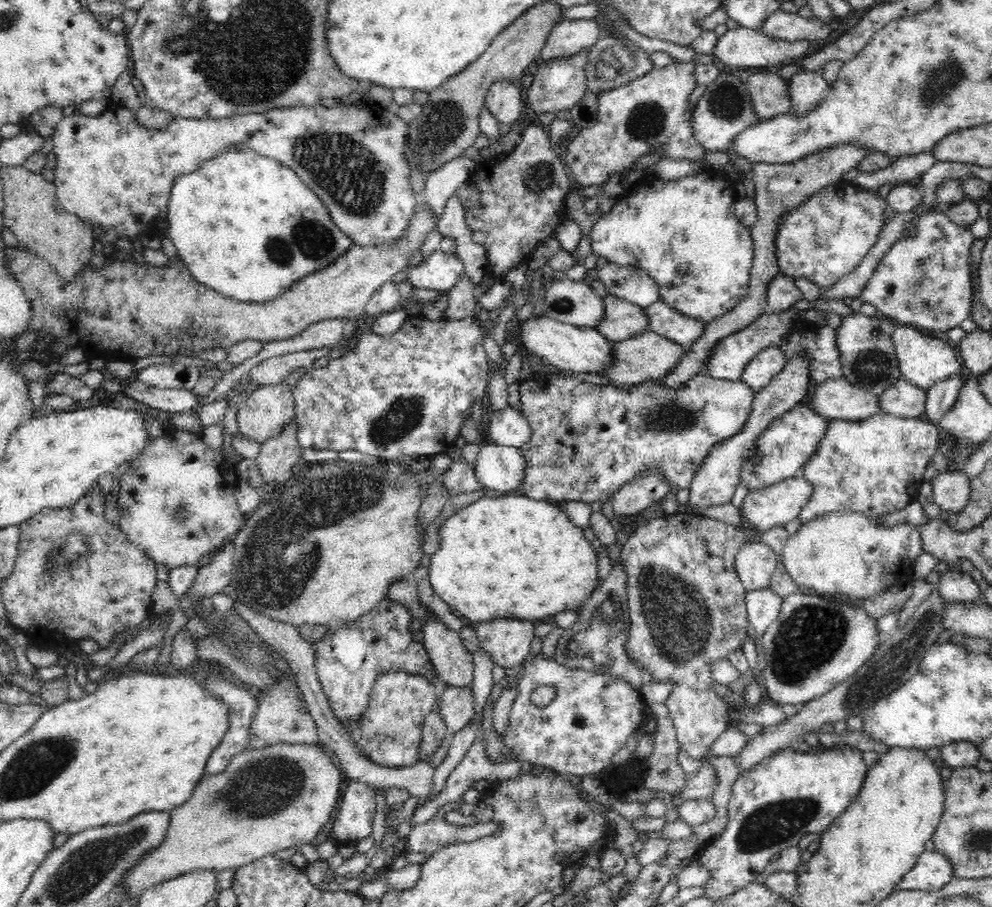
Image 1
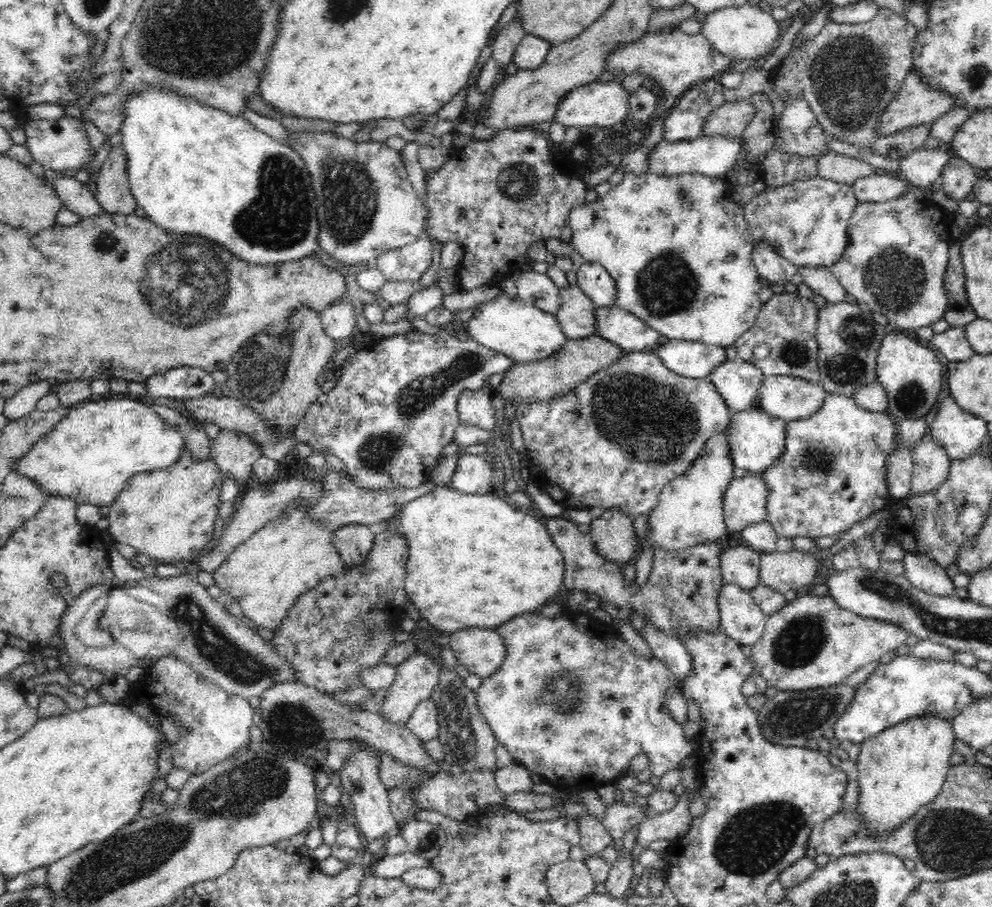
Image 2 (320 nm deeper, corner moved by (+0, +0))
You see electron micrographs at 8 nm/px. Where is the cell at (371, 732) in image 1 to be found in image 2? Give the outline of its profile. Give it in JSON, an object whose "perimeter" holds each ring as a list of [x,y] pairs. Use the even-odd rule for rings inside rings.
{"perimeter":[[[414,653],[397,666],[396,676],[392,686],[387,690],[384,704],[377,711],[381,716],[393,724],[405,725],[414,714],[420,702],[428,700],[440,680],[440,665],[430,654]]]}

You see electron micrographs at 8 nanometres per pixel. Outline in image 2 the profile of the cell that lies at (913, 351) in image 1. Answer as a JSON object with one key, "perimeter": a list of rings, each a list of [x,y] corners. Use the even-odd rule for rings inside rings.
{"perimeter":[[[888,329],[884,336],[876,360],[878,381],[888,397],[887,412],[896,420],[906,418],[931,417],[938,406],[938,396],[942,392],[944,370],[935,349],[927,343],[914,341],[902,333]]]}

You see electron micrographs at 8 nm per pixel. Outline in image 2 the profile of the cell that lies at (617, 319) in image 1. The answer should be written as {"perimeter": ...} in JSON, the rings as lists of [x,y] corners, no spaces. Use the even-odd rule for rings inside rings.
{"perimeter":[[[578,286],[559,290],[559,309],[555,312],[560,328],[568,339],[581,339],[596,334],[594,309],[598,306]]]}

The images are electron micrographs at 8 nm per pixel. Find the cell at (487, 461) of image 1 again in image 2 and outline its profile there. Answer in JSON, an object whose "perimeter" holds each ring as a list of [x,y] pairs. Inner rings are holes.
{"perimeter":[[[461,452],[448,486],[464,494],[491,493],[493,490],[491,457]]]}

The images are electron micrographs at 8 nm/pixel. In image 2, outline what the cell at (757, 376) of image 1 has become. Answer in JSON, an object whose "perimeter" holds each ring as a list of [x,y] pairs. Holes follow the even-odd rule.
{"perimeter":[[[736,358],[717,367],[707,380],[714,384],[725,400],[730,414],[755,406],[759,386],[766,378],[758,366]]]}

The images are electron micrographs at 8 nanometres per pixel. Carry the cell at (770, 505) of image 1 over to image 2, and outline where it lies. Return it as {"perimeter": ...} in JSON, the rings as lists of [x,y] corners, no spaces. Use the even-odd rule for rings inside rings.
{"perimeter":[[[756,474],[731,478],[723,494],[727,532],[740,532],[749,524],[766,520],[767,484]]]}

